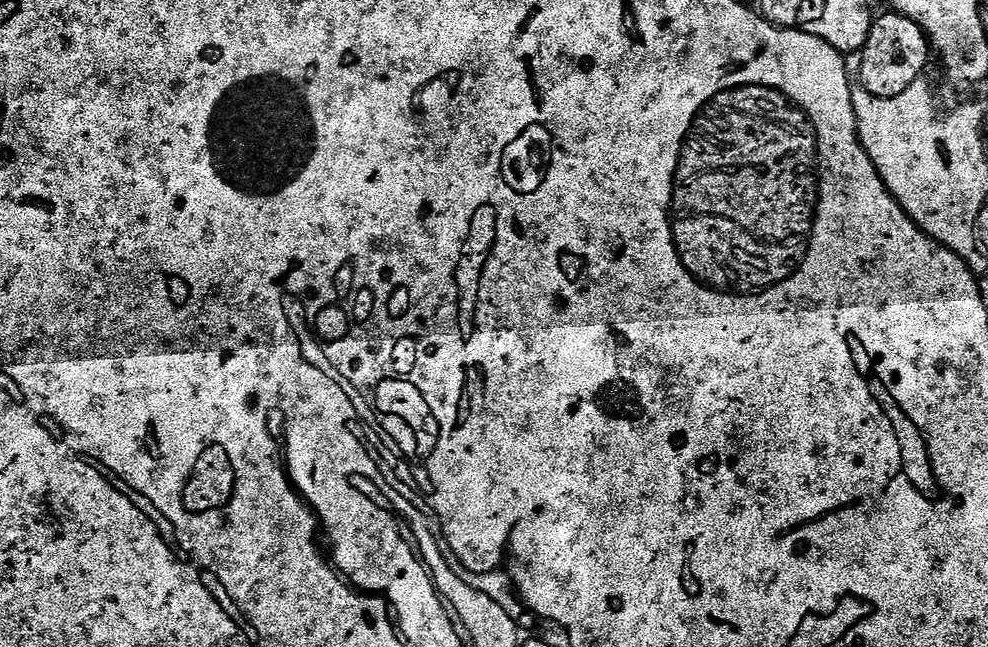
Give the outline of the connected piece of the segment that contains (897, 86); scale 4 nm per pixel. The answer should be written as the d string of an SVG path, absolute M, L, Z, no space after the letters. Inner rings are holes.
M891 10L885 13L875 17L865 46L858 56L861 87L877 100L889 100L902 94L924 74L930 57L928 38L916 22Z

